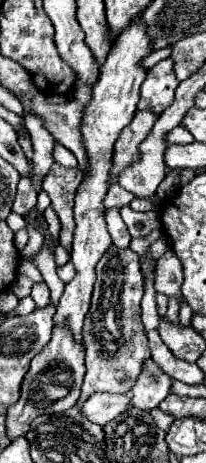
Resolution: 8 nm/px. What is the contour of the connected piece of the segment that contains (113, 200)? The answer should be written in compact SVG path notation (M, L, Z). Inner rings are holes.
M112 183L110 189L108 189L108 195L104 199L104 205L106 205L106 209L110 209L110 207L118 207L120 209L124 205L130 205L132 199L135 199L135 195L128 193L126 189L122 189L118 183Z

